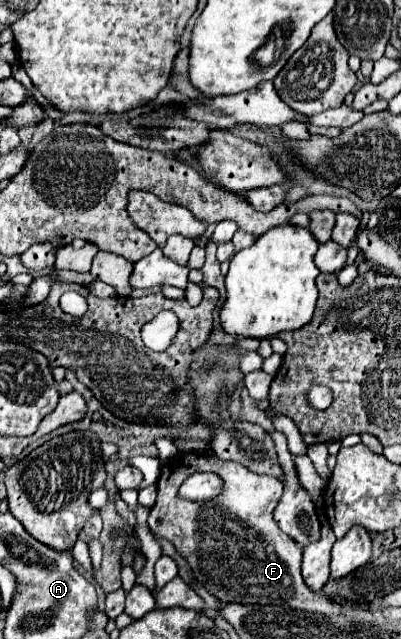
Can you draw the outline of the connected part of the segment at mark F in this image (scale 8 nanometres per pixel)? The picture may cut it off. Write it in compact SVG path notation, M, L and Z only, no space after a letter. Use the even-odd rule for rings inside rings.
M177 453L167 463L161 465L161 475L157 479L157 499L149 511L149 529L159 537L175 545L175 549L187 559L197 581L223 603L259 603L259 605L289 605L291 609L301 609L309 613L333 615L343 613L345 617L373 623L373 615L367 609L353 609L353 605L341 605L341 599L333 601L325 595L313 593L301 577L301 547L279 529L273 519L273 509L277 507L283 493L283 483L269 475L257 475L237 461L223 461L215 455L197 453ZM193 473L217 473L223 479L223 495L213 501L181 501L177 497L179 485Z

